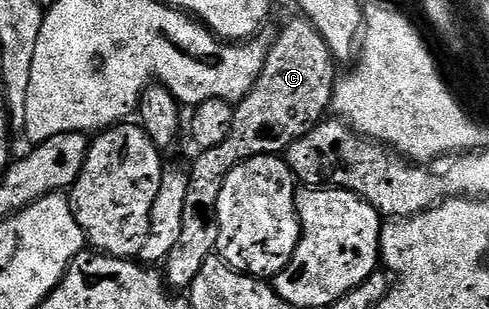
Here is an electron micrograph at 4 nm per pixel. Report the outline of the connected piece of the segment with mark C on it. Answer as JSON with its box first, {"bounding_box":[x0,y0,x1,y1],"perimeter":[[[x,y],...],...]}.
{"bounding_box":[162,18,338,289],"perimeter":[[[306,18],[292,20],[280,32],[280,37],[270,46],[268,61],[258,82],[246,94],[244,100],[235,105],[230,134],[226,142],[203,149],[200,157],[190,167],[190,179],[186,190],[186,214],[182,216],[182,235],[178,246],[170,250],[162,264],[162,275],[169,289],[191,289],[202,262],[216,252],[218,242],[218,196],[226,176],[239,163],[256,155],[277,155],[287,153],[298,138],[310,134],[321,120],[329,115],[332,97],[336,95],[336,67],[338,61],[322,34]]]}

